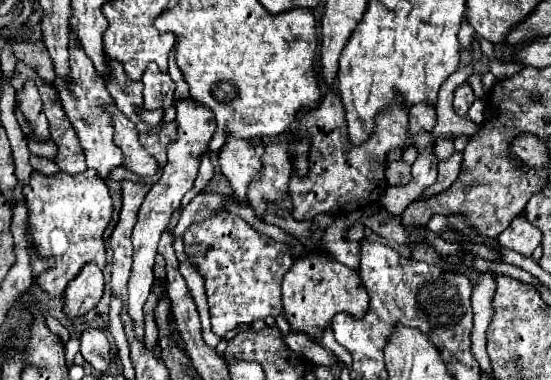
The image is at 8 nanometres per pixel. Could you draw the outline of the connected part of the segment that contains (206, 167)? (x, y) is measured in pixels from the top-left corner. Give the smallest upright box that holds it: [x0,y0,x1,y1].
[180,147,214,209]

